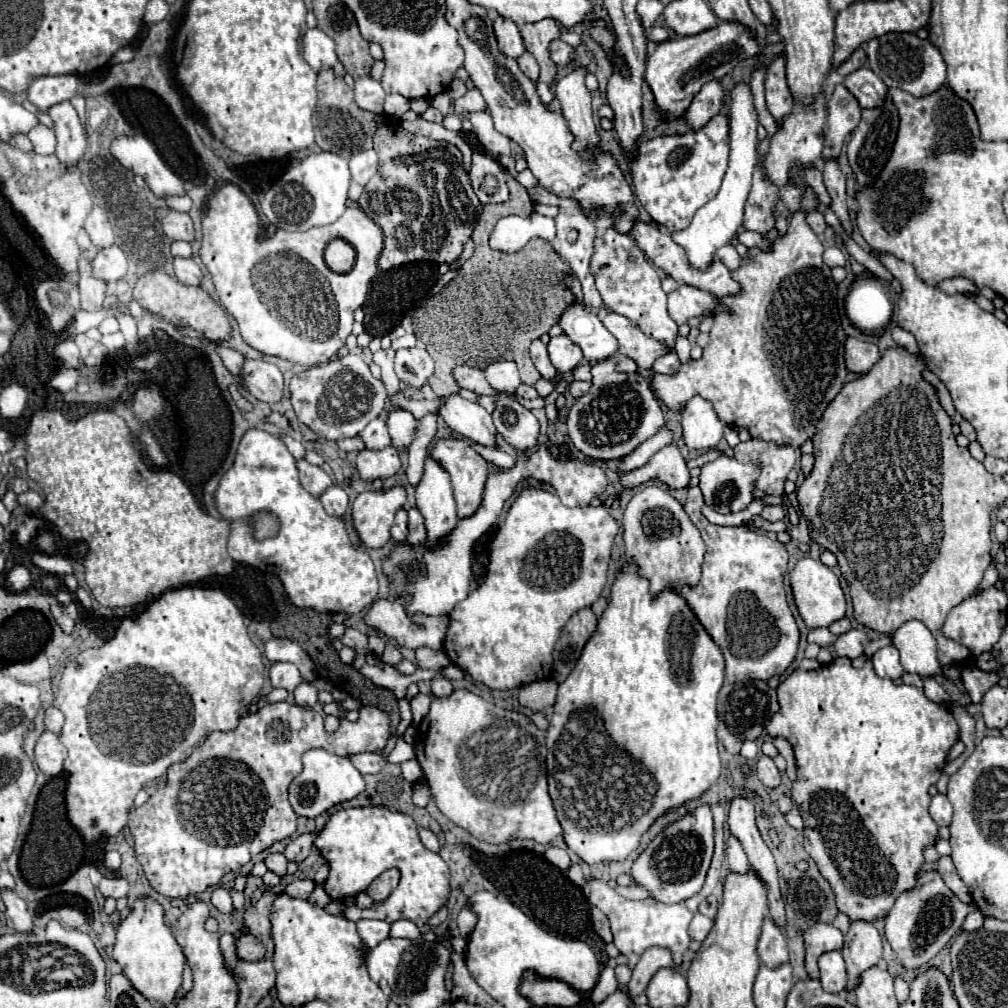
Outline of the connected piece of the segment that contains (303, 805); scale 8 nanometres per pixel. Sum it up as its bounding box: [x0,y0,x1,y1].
[289,749,365,819]

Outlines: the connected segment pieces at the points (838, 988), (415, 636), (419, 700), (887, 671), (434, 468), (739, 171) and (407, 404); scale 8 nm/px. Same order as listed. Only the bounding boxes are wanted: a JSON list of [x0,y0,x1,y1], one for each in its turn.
[[819,951,847,993],[365,599,449,649],[411,695,431,725],[873,645,905,679],[417,457,457,547],[671,85,757,269],[393,393,443,419]]

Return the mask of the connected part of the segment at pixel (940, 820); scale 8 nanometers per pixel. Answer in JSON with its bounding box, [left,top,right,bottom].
[929,793,953,825]

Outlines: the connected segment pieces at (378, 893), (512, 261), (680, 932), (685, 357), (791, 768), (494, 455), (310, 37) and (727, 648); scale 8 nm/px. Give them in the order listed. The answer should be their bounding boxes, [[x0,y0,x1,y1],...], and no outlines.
[[369,869,399,901],[413,177,575,397],[589,881,693,969],[675,337,691,363],[773,737,795,781],[471,443,516,469],[303,27,337,71],[681,487,799,683]]

